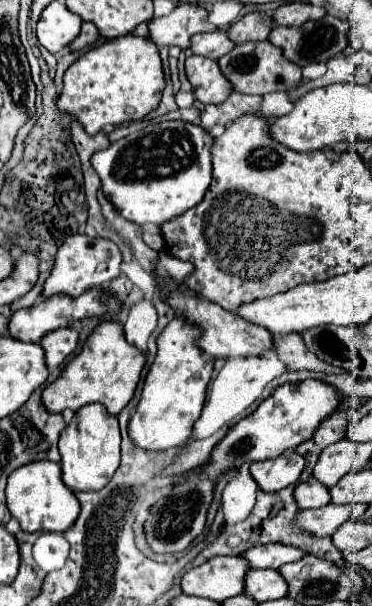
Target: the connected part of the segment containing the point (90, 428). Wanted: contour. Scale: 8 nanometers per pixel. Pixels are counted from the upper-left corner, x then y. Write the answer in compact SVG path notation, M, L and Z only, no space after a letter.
M86 404L80 408L72 422L60 434L60 466L62 466L62 480L72 492L80 490L102 490L108 480L114 476L120 464L120 430L118 418L108 416L102 404Z

